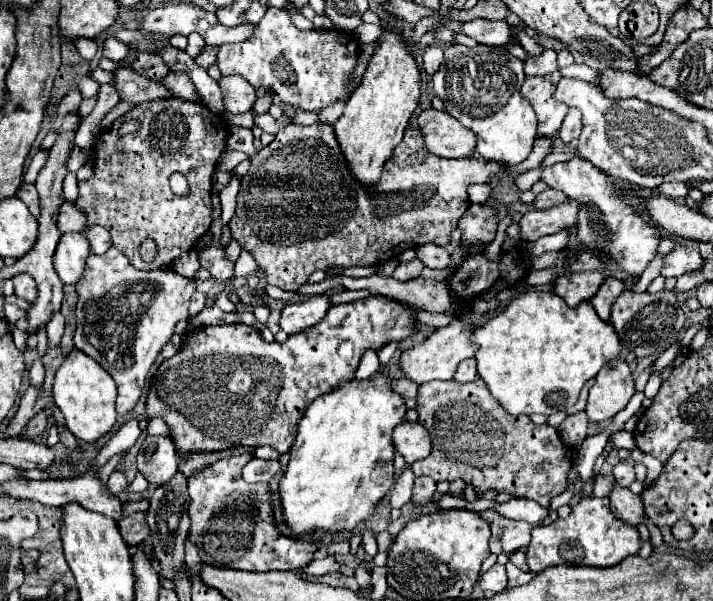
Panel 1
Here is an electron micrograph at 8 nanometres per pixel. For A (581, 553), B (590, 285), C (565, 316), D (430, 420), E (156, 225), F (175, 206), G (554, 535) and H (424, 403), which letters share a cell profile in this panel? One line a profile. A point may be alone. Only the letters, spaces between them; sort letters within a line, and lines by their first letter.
A G
B
C
D H
E F

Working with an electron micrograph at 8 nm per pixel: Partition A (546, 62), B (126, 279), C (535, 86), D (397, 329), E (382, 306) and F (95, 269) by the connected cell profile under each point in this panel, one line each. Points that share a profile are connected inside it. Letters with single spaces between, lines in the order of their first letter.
A
B F
C
D E

